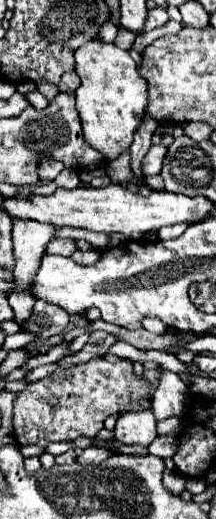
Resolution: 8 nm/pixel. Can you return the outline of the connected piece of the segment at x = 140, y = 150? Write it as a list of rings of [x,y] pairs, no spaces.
[[[148,114],[144,118],[144,124],[138,128],[138,132],[134,134],[134,144],[130,146],[130,168],[132,168],[132,174],[134,178],[142,178],[142,158],[146,156],[148,148],[152,146],[150,138],[152,138],[152,132],[158,128],[158,122],[152,120]]]

